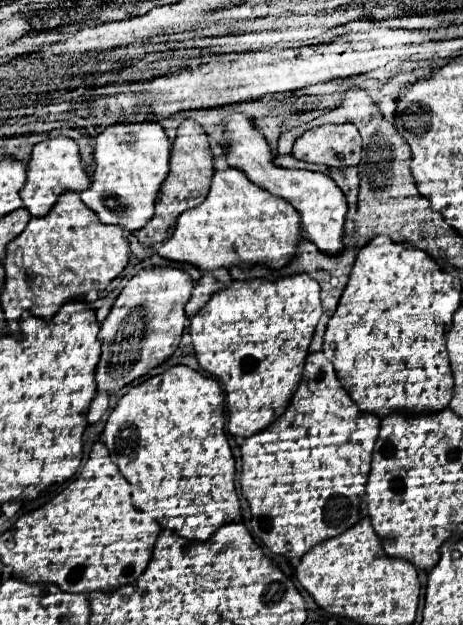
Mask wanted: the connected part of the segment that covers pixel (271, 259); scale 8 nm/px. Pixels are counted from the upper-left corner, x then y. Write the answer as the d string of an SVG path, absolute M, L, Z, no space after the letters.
M229 167L223 171L213 173L211 189L205 201L189 211L183 211L173 227L171 237L167 237L161 247L159 255L169 261L181 261L201 267L203 271L211 271L217 267L231 267L231 265L251 265L251 263L267 263L273 269L283 267L291 255L295 255L295 245L299 241L299 215L297 211L281 197L271 195L269 191L257 187L247 179L247 175L241 169Z

